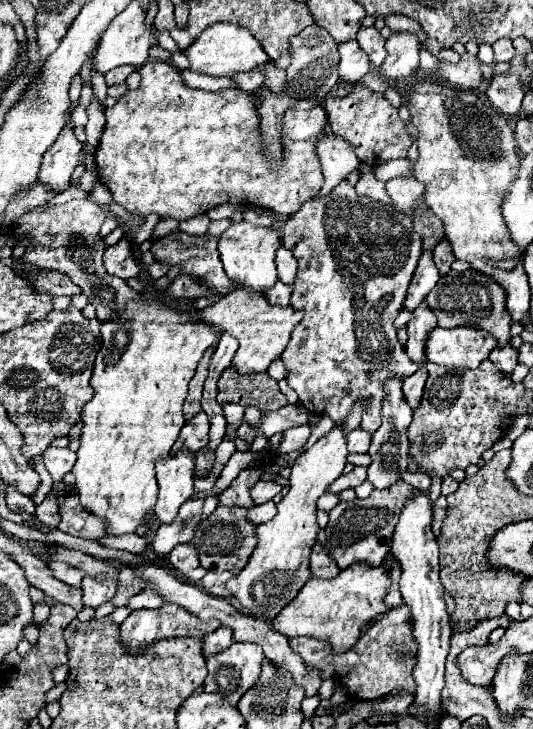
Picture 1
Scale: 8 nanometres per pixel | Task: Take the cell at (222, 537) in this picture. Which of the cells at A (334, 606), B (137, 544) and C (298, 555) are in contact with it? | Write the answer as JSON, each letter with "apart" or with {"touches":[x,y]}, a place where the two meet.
{"A":"apart","B":"apart","C":{"touches":[251,552]}}

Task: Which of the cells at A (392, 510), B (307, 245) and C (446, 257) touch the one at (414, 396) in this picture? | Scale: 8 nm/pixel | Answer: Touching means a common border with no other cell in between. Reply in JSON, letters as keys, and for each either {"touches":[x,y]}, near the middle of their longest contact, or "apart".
{"A":"apart","B":{"touches":[411,374]},"C":"apart"}

